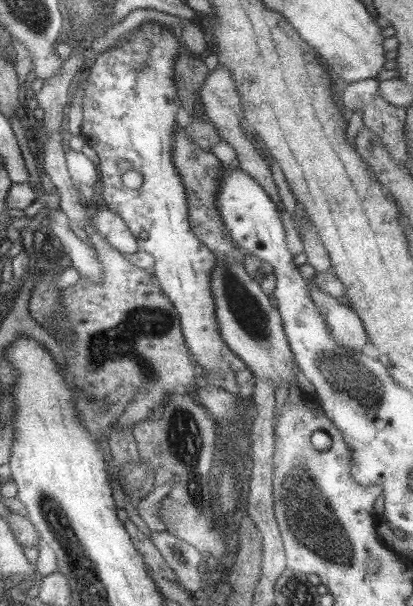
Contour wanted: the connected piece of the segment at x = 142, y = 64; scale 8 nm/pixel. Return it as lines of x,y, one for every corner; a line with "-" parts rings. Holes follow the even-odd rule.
148,21
142,23
138,26
137,31
135,31
130,38
124,39
119,43
118,46
114,48
105,49
104,52
96,55
95,61
91,68
89,68
89,75
86,78
86,84
83,88
84,94
82,98
82,122
81,122
81,132
85,144
90,146
95,150
97,158
99,158
99,189
101,193
99,198
103,199
103,203
107,206
107,210
117,213
117,216
126,223
126,226
129,228
129,231
133,234
133,237
137,239
138,249
149,253
153,257
153,266
150,270
151,275
157,279
157,283
161,286
162,292
169,298
169,301
174,305
176,312
178,313
178,319
181,324
182,334
184,337
184,342
187,344
187,347
190,351
191,357
201,365
205,375
207,375
207,383
213,384
218,388
224,389
226,392
232,393
234,396
238,397
238,400
242,402
251,402
251,390
253,384
257,382
254,378
254,375
249,371
249,368
239,359
227,346
226,343
223,343
221,336
219,335
218,324
216,315
214,312
214,299
212,296
212,291
210,289
210,279
209,275
214,262
214,253
209,251
209,248
192,232
191,224
188,220
187,215
187,201
185,201
185,189
183,189
183,184
181,179
179,179
179,173
177,169
173,167
171,163
171,148
173,148
173,128
175,128
175,119
177,119
177,109
182,106
177,88
175,87
174,80
174,61
178,55
178,50
182,47
179,47
180,41
177,40
170,28
163,27
157,22
-
125,160
131,164
131,170
141,174
143,181
141,181
140,187
137,189
127,189
125,185
121,182
122,172
119,169
119,161

